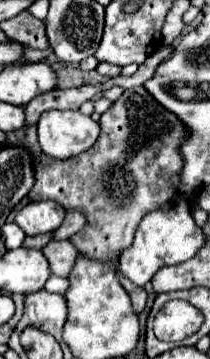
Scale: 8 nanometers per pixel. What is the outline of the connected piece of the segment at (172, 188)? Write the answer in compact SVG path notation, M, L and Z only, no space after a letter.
M143 86L125 90L123 96L101 114L99 126L101 136L95 148L71 160L31 154L35 184L29 200L55 200L69 212L81 210L87 222L71 242L87 258L97 260L99 256L99 260L117 264L121 252L131 246L141 218L163 206L177 192L183 166L179 142L187 132L185 126L179 124L179 118L165 110Z

